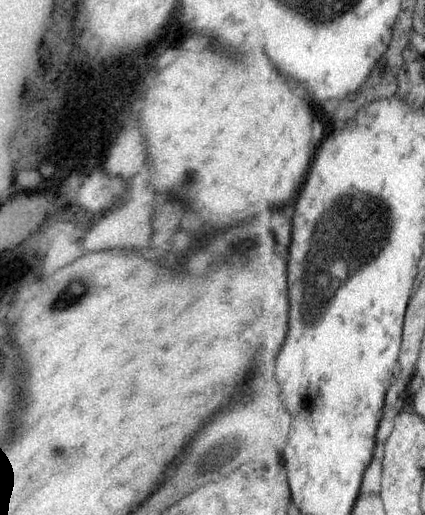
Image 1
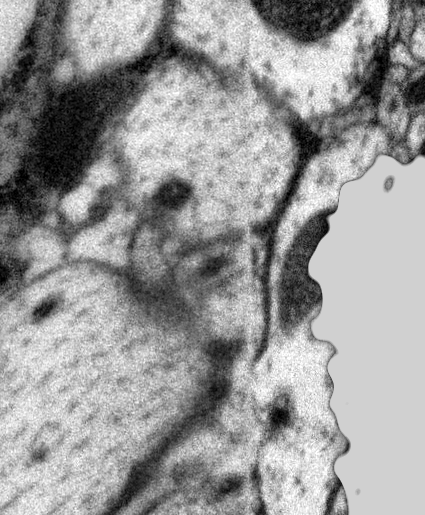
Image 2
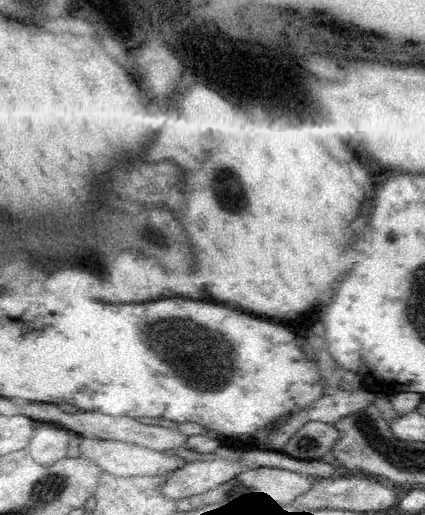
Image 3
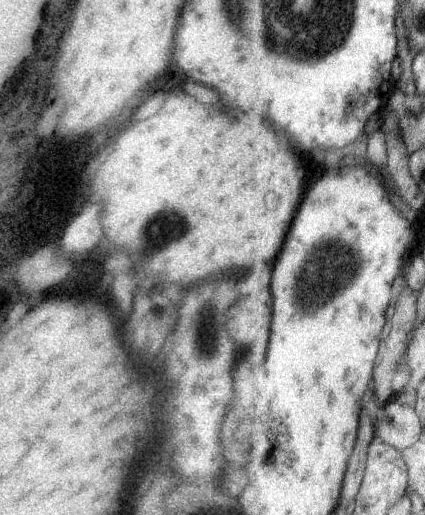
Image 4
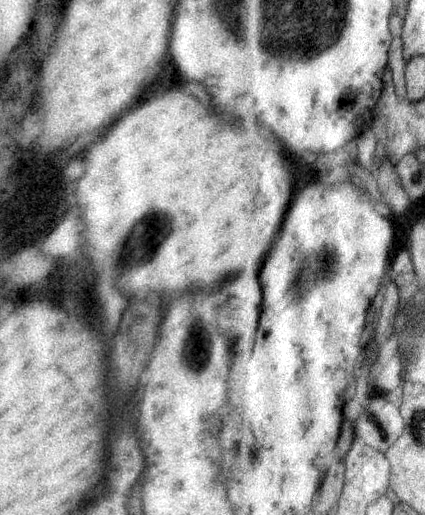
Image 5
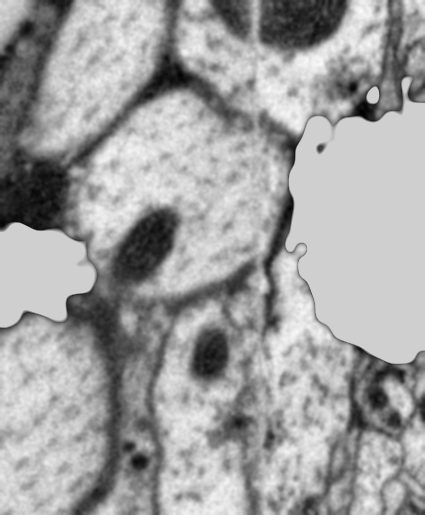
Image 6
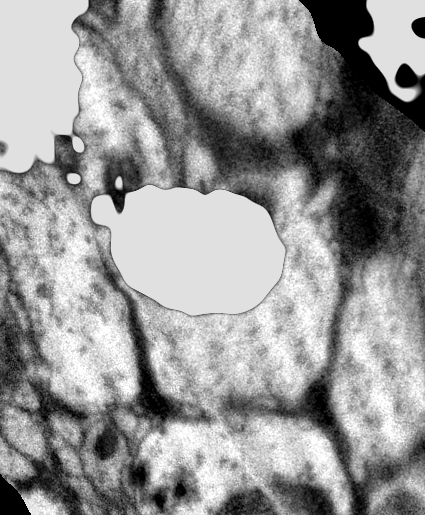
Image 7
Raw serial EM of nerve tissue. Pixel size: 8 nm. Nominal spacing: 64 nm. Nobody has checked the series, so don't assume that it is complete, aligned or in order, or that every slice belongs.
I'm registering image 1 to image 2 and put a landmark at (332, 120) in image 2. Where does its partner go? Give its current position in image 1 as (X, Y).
(344, 105)

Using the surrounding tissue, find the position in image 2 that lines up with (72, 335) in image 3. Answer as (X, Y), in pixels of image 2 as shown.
(289, 375)

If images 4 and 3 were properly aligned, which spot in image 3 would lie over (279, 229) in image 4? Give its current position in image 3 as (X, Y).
(233, 298)

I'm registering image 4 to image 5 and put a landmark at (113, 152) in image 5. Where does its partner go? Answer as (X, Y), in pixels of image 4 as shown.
(119, 158)

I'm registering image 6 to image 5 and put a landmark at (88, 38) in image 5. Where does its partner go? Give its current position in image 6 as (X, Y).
(90, 32)

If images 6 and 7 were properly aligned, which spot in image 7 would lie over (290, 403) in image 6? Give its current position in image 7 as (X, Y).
(37, 201)

